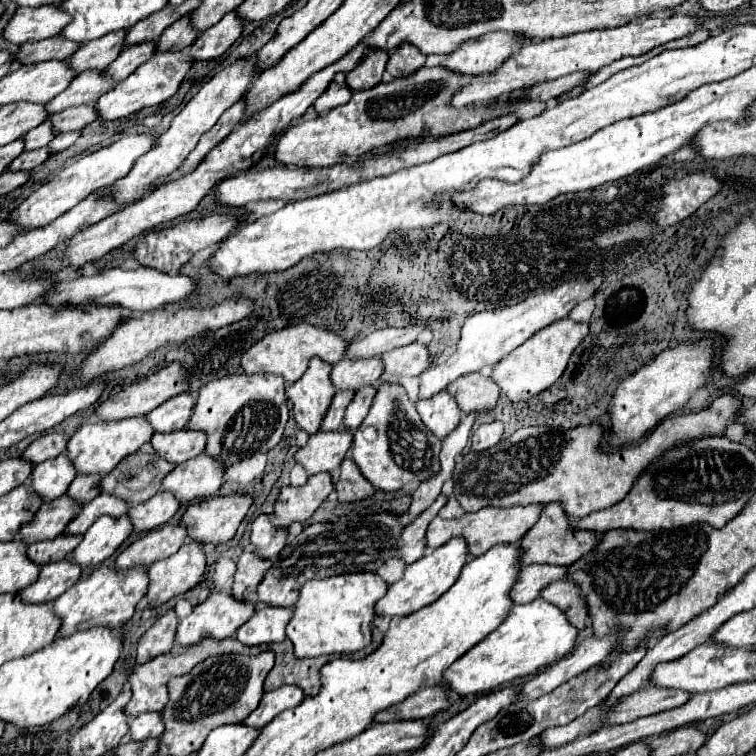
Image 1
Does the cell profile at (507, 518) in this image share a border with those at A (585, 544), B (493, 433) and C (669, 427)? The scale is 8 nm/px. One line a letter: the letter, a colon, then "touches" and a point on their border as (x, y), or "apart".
A: touches (531, 526)
B: apart
C: touches (505, 507)

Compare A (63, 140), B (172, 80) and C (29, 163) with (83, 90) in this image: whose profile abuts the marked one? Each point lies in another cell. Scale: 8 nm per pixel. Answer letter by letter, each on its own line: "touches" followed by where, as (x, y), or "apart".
A: apart
B: touches (107, 91)
C: apart

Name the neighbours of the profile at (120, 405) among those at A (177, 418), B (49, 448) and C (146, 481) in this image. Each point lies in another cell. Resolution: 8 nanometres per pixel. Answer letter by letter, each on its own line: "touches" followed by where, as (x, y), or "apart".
A: touches (166, 400)
B: apart
C: apart

